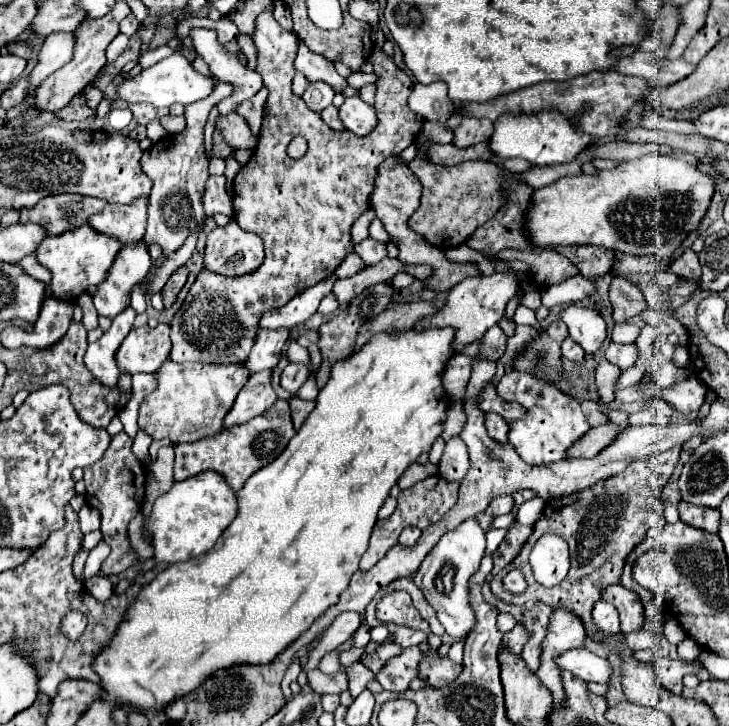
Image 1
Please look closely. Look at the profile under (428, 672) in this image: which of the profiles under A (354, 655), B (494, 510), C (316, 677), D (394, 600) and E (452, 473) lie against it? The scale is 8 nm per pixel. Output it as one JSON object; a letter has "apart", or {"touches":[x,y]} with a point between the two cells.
{"A":"apart","B":"apart","C":"apart","D":{"touches":[430,644]},"E":"apart"}

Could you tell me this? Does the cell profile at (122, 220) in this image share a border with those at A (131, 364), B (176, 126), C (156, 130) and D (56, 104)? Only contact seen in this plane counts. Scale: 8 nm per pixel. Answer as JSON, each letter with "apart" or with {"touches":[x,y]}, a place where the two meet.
{"A":"apart","B":"apart","C":"apart","D":"apart"}

